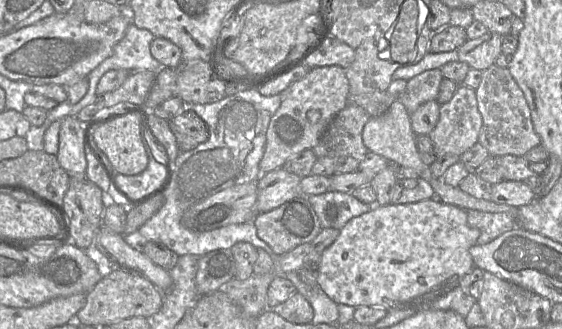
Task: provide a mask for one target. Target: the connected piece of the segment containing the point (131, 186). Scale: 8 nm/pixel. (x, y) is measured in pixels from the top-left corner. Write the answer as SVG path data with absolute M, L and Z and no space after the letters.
M145 147L148 156L147 168L138 175L122 175L115 172L117 186L131 198L143 200L167 187L169 175L165 167L154 159L152 152Z

